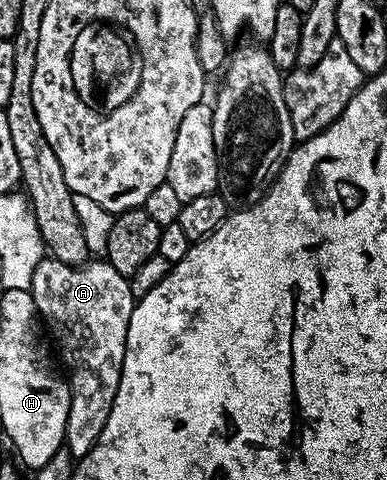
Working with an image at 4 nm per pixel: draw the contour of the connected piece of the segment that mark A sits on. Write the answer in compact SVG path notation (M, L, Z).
M45 257L34 269L30 290L36 314L50 339L52 334L54 347L56 342L59 362L62 367L64 362L63 370L72 389L64 447L73 460L79 461L94 449L94 441L98 441L118 393L126 353L126 329L134 306L132 284L129 276L118 273L106 261L89 261L75 267Z

